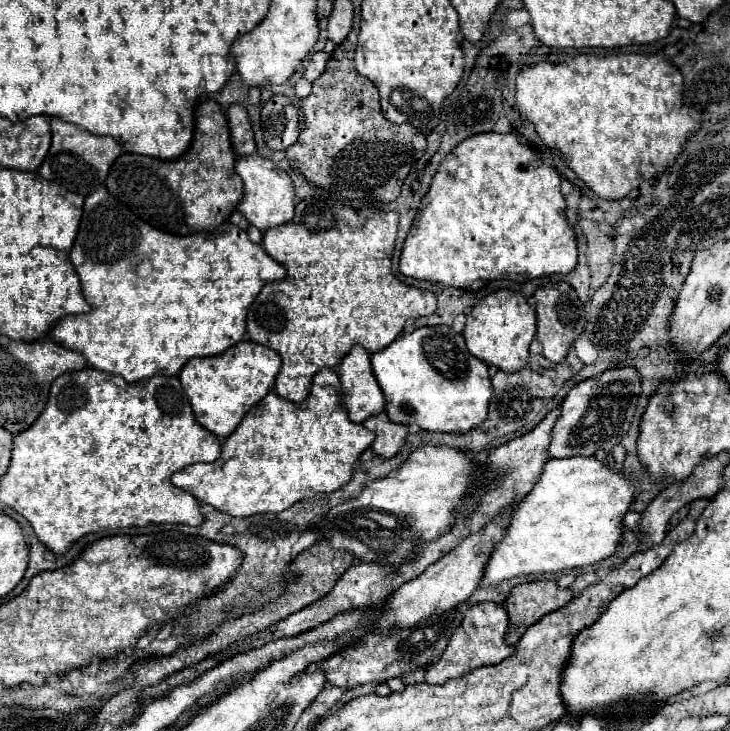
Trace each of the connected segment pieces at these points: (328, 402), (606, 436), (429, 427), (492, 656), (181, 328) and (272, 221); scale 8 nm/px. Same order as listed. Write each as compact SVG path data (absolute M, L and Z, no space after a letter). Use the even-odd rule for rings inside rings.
M322 369L314 375L312 391L306 401L284 401L276 393L268 393L254 411L246 413L236 431L222 445L222 455L216 463L190 465L172 475L172 483L192 493L200 503L208 503L232 517L250 517L256 513L278 513L296 501L310 499L318 493L330 493L344 487L354 471L358 457L372 445L374 435L364 425L352 423L342 401L342 387L336 371Z
M620 367L620 369L604 371L600 375L594 375L586 381L578 383L576 387L572 387L572 391L568 393L568 397L562 403L562 415L552 431L552 443L548 447L550 457L572 457L572 455L590 457L598 449L612 451L620 443L620 439L628 433L628 429L634 421L640 395L642 395L642 377L634 367Z
M446 325L420 327L410 335L400 335L386 349L372 355L372 367L386 395L386 413L394 423L416 425L420 429L440 433L466 433L478 427L488 415L488 405L492 397L488 365L470 355L464 337L460 333L454 333Z
M496 603L472 605L468 611L465 611L464 621L458 627L458 631L450 637L440 661L426 667L426 681L440 685L446 679L460 677L462 673L466 673L478 665L494 665L494 663L504 661L506 657L514 655L516 649L506 643L506 631L508 631L508 613L502 605L496 605Z
M100 187L86 197L70 261L80 277L84 297L92 305L92 311L60 319L50 331L50 337L62 347L82 353L90 367L120 375L128 383L152 375L178 375L188 359L220 355L240 343L246 335L248 309L260 289L266 283L282 281L286 277L286 269L274 261L262 245L252 243L246 231L232 223L220 225L218 233L202 231L186 237L164 233L124 207L106 187Z
M258 153L248 157L238 157L236 161L236 173L244 181L244 199L238 205L238 211L250 221L250 225L258 227L260 231L272 229L276 225L284 225L294 217L294 183L288 177L286 171L276 167L268 157L262 157Z

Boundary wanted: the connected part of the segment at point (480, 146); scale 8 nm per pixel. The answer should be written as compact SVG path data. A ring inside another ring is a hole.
M480 133L474 135L472 139L466 139L466 143L460 143L440 165L438 173L434 175L432 187L426 193L426 197L422 199L422 209L418 213L418 221L414 221L406 241L404 241L404 249L402 249L402 257L400 257L400 273L406 277L414 277L414 279L426 279L426 281L436 281L436 283L444 283L444 285L452 285L452 287L462 287L466 289L470 283L474 283L476 279L484 281L494 281L498 279L516 279L516 277L524 277L524 279L538 279L538 277L546 277L546 275L566 275L570 273L576 265L578 265L578 243L576 243L576 231L572 229L572 225L566 219L566 201L564 195L560 191L560 175L556 173L556 169L544 165L536 153L522 143L514 133Z

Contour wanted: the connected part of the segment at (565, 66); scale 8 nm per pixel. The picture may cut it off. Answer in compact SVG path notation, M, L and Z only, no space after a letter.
M614 53L614 55L606 55L606 57L598 57L598 55L576 55L572 59L568 59L568 63L548 63L548 61L540 61L538 65L532 65L532 67L526 67L518 79L516 79L516 103L518 103L518 109L522 115L526 115L538 135L542 137L542 141L550 147L550 149L556 149L560 151L564 157L566 157L566 163L568 167L602 199L614 199L614 201L620 201L624 199L632 189L638 189L640 183L644 179L654 179L658 175L662 175L668 167L674 165L674 161L678 159L678 155L682 153L684 145L688 143L690 135L694 135L700 127L702 127L702 121L700 121L700 115L696 109L692 107L686 107L684 105L684 79L682 79L682 73L678 71L678 67L674 67L670 61L666 61L664 57L660 55L636 55L636 53Z

